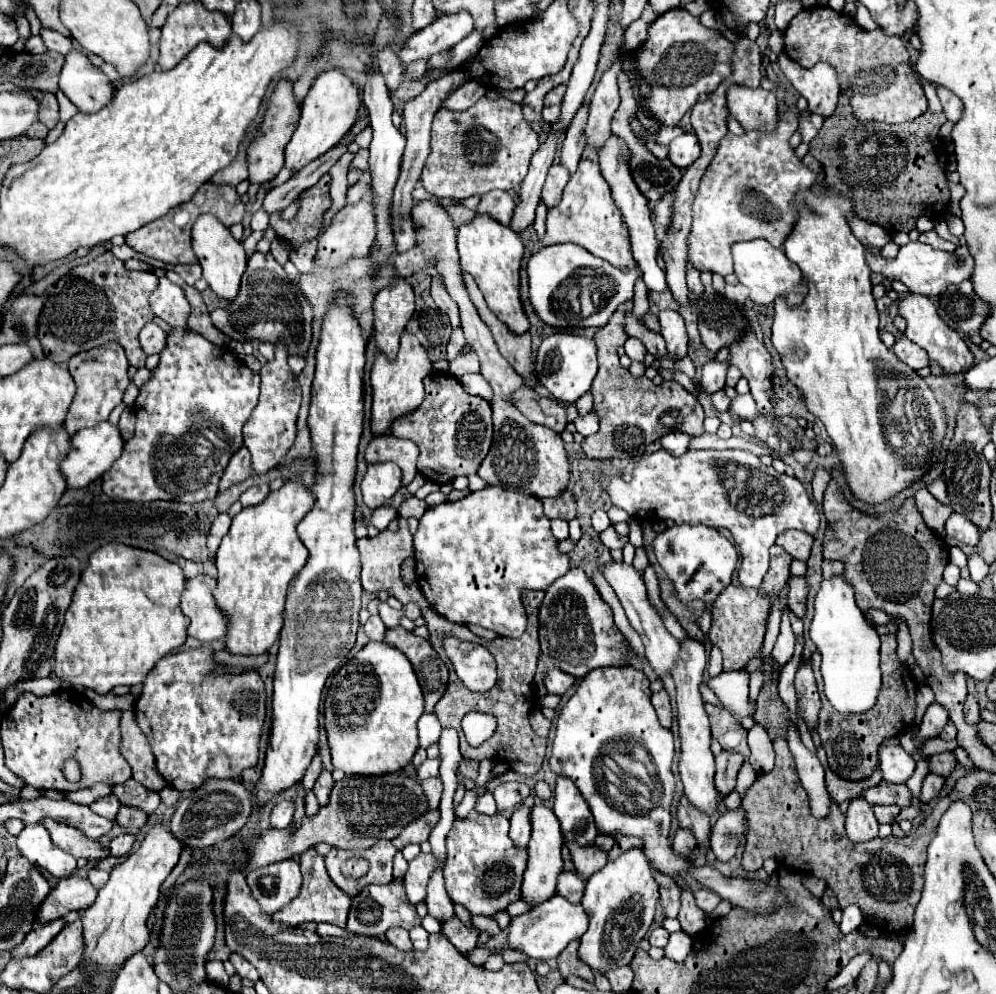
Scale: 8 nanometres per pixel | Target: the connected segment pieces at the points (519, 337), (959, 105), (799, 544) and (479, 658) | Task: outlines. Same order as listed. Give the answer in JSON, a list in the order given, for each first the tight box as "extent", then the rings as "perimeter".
[{"extent":[463,272,537,386],"perimeter":[[[463,272],[463,284],[465,284],[465,288],[471,296],[471,302],[475,304],[481,320],[491,330],[501,356],[505,356],[505,360],[509,360],[509,364],[517,370],[517,374],[521,374],[525,378],[527,386],[537,384],[535,374],[533,374],[533,360],[531,360],[531,336],[527,332],[513,334],[505,324],[501,324],[501,320],[487,308],[481,290],[477,288],[473,276],[469,276],[467,272]]]},{"extent":[937,86,963,122],"perimeter":[[[937,86],[937,96],[939,96],[941,104],[943,104],[943,112],[945,112],[947,120],[957,122],[961,118],[961,114],[963,114],[963,102],[951,90],[947,90],[943,86]]]},{"extent":[777,530,813,560],"perimeter":[[[785,530],[777,536],[777,544],[785,548],[793,558],[797,560],[807,560],[813,544],[813,536],[801,530]]]},{"extent":[445,636,497,692],"perimeter":[[[445,636],[445,652],[453,662],[459,680],[473,692],[485,692],[497,681],[496,662],[481,645]]]}]

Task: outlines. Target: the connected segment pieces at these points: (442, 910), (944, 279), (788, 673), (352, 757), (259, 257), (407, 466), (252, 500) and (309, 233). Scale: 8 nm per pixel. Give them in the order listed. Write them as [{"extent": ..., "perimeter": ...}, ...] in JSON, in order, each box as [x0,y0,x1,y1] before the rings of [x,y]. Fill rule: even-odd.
[{"extent":[427,872,455,922],"perimeter":[[[435,872],[433,878],[429,880],[429,892],[427,892],[427,910],[429,914],[439,920],[439,922],[447,922],[451,918],[455,918],[455,906],[453,900],[449,900],[449,894],[445,892],[443,880],[441,880],[441,872]]]},{"extent":[867,242,975,296],"perimeter":[[[909,242],[909,244],[901,246],[901,250],[893,262],[885,262],[879,252],[867,254],[867,264],[873,272],[879,272],[889,280],[897,278],[911,292],[923,294],[923,296],[939,296],[951,284],[961,284],[963,280],[969,280],[973,274],[973,266],[975,266],[969,246],[965,246],[965,244],[959,244],[955,252],[941,252],[941,250],[929,248],[927,244],[921,244],[921,242]]]},{"extent":[779,636,805,722],"perimeter":[[[799,636],[799,638],[796,639],[793,657],[783,666],[781,676],[779,676],[779,696],[781,696],[781,700],[789,706],[791,716],[793,716],[793,722],[797,722],[797,720],[795,720],[795,696],[797,696],[797,694],[795,694],[795,688],[793,688],[793,678],[795,678],[795,670],[799,668],[804,646],[805,639],[803,636]]]},{"extent":[325,642,423,774],"perimeter":[[[369,642],[359,650],[351,660],[347,660],[327,692],[325,702],[325,728],[331,746],[333,766],[345,774],[389,774],[405,768],[411,762],[419,738],[417,738],[417,720],[423,714],[423,692],[417,682],[417,674],[409,660],[387,642]]]},{"extent":[209,252,313,356],"perimeter":[[[255,252],[247,262],[239,294],[233,300],[229,300],[225,308],[215,308],[209,316],[215,328],[227,334],[231,340],[237,342],[259,340],[273,346],[283,344],[289,356],[303,356],[311,342],[311,322],[313,322],[311,306],[305,294],[299,290],[299,286],[289,282],[287,272],[277,260],[271,258],[271,254]]]},{"extent":[365,434,419,486],"perimeter":[[[393,434],[373,436],[373,440],[369,442],[365,450],[365,460],[369,464],[387,462],[387,460],[399,464],[399,468],[403,470],[403,480],[405,480],[403,486],[407,486],[417,474],[417,468],[415,468],[417,456],[419,456],[419,450],[411,440],[397,438]]]},{"extent":[239,484,269,506],"perimeter":[[[269,484],[253,486],[253,488],[249,488],[249,490],[245,490],[245,492],[241,494],[239,502],[241,502],[243,506],[255,506],[255,504],[259,504],[261,500],[265,500],[267,494],[269,494]]]},{"extent":[271,174,331,246],"perimeter":[[[325,174],[313,188],[305,190],[301,194],[301,208],[291,222],[281,220],[279,212],[273,214],[271,226],[277,232],[277,236],[281,236],[283,240],[289,240],[291,246],[299,246],[315,238],[323,220],[323,212],[331,206],[329,184],[331,184],[331,178],[329,174]]]}]

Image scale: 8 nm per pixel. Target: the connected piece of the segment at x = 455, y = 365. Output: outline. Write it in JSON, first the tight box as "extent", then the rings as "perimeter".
{"extent":[449,350,479,378],"perimeter":[[[471,350],[469,354],[461,354],[457,360],[451,362],[449,366],[449,372],[457,378],[469,374],[469,372],[479,372],[479,356]]]}

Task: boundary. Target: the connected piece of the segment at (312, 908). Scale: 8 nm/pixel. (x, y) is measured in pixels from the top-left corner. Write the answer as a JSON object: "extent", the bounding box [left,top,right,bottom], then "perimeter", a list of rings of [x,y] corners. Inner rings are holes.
{"extent":[271,848,351,928],"perimeter":[[[309,848],[309,852],[305,852],[305,854],[301,854],[301,874],[303,874],[303,888],[301,888],[299,896],[293,898],[285,908],[275,912],[271,916],[273,922],[285,924],[285,926],[297,926],[303,922],[329,922],[339,928],[345,928],[351,898],[345,896],[345,892],[333,884],[333,880],[329,878],[329,874],[325,870],[323,856],[319,856],[313,848]]]}

